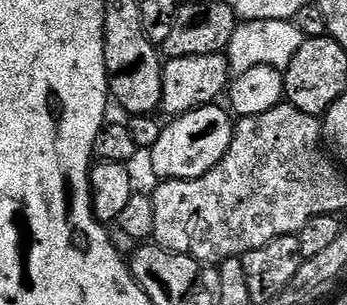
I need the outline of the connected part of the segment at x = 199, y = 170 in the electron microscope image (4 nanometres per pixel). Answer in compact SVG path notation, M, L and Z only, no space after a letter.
M217 103L205 104L183 116L175 116L169 121L170 125L158 136L154 149L150 152L150 168L158 175L159 181L163 180L195 180L212 171L228 152L228 146L234 137L235 121L225 107L218 108Z

